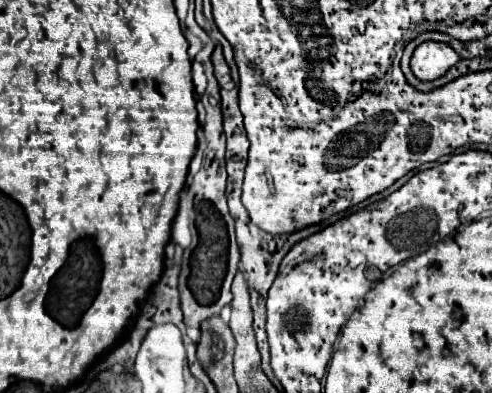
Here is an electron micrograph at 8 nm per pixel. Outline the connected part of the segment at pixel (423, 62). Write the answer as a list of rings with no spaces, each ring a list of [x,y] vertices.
[[[423,41],[411,57],[411,69],[419,79],[431,81],[441,77],[457,61],[459,55],[453,51],[451,45],[439,41]]]

